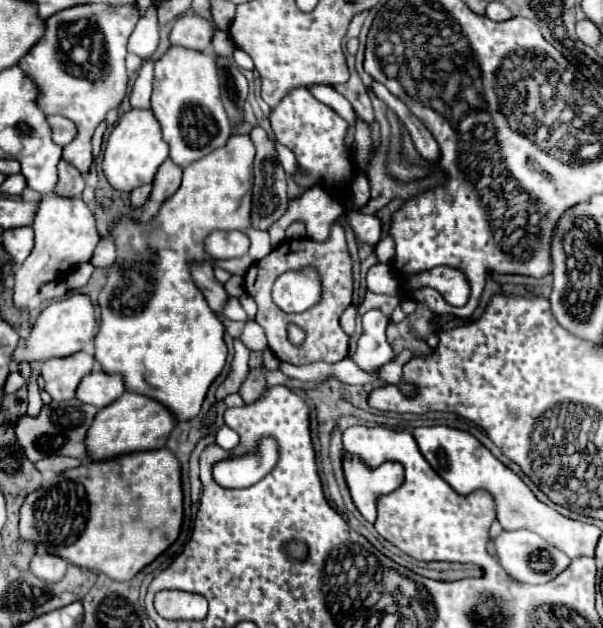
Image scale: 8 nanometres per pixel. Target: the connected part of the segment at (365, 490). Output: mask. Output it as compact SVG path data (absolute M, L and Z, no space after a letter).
M351 453L343 457L343 473L345 473L345 481L347 481L347 487L357 511L369 523L375 523L377 495L391 493L403 483L401 463L385 461L377 469L367 469L365 463Z

